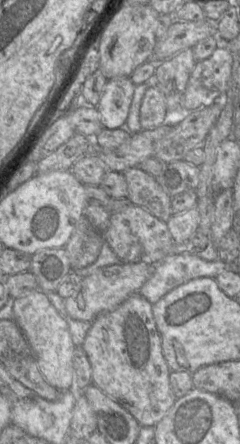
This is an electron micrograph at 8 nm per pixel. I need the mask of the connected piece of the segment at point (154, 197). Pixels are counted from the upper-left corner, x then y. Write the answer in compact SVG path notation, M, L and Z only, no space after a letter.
M129 168L123 172L128 186L127 198L133 205L145 208L156 218L167 223L171 214L170 197L156 179L139 168Z

